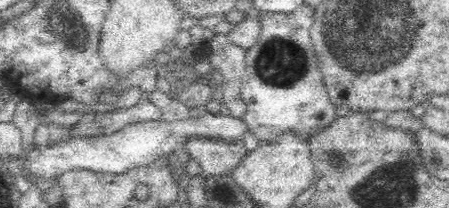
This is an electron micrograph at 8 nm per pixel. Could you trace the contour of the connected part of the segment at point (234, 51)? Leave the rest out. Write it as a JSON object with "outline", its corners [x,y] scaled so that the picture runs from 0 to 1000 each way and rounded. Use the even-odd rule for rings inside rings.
{"outline":[[[477,163],[463,192],[468,322],[494,361],[488,433],[499,442],[499,534],[530,572],[541,572],[548,505],[537,462],[537,341],[546,308],[546,231],[530,226],[506,168]]]}

